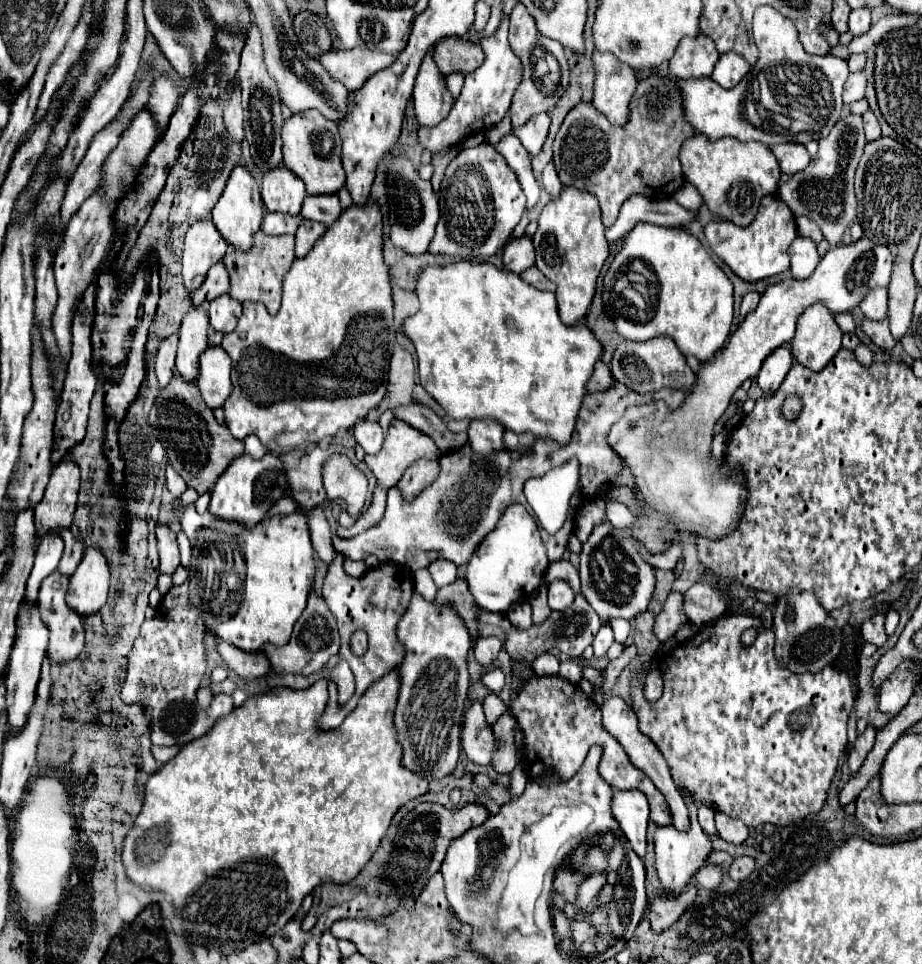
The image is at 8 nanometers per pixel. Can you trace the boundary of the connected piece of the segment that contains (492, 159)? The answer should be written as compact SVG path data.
M489 143L465 149L449 163L437 197L441 217L429 245L429 253L433 255L453 255L463 259L491 257L511 239L513 227L525 211L525 197L519 179Z

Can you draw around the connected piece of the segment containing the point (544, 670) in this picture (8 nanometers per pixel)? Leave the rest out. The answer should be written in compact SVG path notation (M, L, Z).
M545 653L535 657L535 673L539 677L549 677L549 675L557 675L559 673L559 661L555 655Z

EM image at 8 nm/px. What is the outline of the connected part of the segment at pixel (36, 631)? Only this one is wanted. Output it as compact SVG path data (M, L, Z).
M23 601L19 605L17 613L17 635L15 635L15 649L11 651L11 661L5 671L5 685L7 685L7 713L9 713L9 727L7 733L19 729L25 725L25 717L33 705L35 691L37 691L37 681L39 681L39 671L41 671L41 659L47 651L47 641L49 641L49 631L45 621L39 615L39 605L37 603L27 603Z

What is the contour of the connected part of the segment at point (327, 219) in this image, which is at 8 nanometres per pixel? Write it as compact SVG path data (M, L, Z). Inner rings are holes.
M331 193L331 195L307 195L303 201L301 215L305 219L331 225L341 215L339 197L335 193Z

